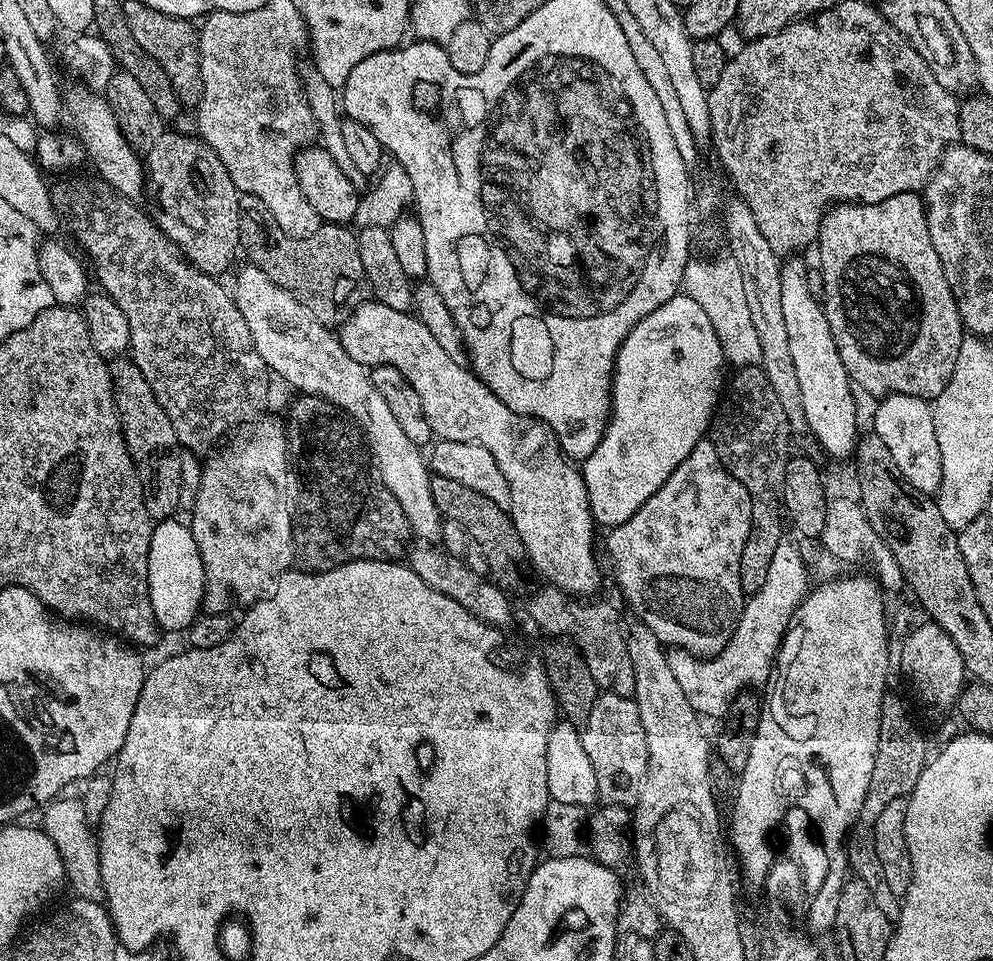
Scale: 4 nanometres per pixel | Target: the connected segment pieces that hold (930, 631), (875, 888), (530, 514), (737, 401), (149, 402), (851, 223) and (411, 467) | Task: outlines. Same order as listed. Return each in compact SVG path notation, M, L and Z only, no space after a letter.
M932 621L913 627L901 641L900 664L916 692L919 704L932 716L946 713L959 703L966 686L967 672L962 654L948 634Z
M885 695L882 702L882 714L878 726L878 754L874 758L874 771L870 773L870 786L866 790L866 798L860 813L852 824L852 831L846 837L848 867L855 879L866 882L870 886L870 894L874 894L874 902L878 902L882 914L895 922L900 916L901 897L890 890L882 866L878 863L878 850L874 850L874 822L878 822L878 814L882 814L882 806L894 802L894 798L906 798L914 790L925 764L930 759L928 744L920 733L918 725L912 721L908 708L900 696Z
M372 298L367 302L357 306L355 310L347 313L343 324L339 325L338 335L342 346L346 350L346 354L350 354L350 358L354 358L354 362L365 366L375 366L378 364L389 364L403 374L406 382L410 382L410 386L414 386L414 394L418 394L418 398L422 402L422 410L426 410L426 422L430 422L433 437L449 440L450 442L474 442L486 446L486 450L490 450L490 454L494 454L494 462L498 462L498 470L502 470L503 476L506 478L506 486L510 486L510 506L507 513L511 516L514 526L518 530L518 534L522 538L524 548L528 552L528 559L531 567L536 568L545 576L547 583L554 588L560 588L563 592L569 593L577 598L588 598L592 591L600 584L600 564L596 561L596 548L592 545L592 528L594 529L594 521L592 511L590 510L590 502L586 494L586 486L581 469L577 467L573 461L565 456L560 448L558 438L554 434L554 430L550 430L548 424L542 423L534 416L523 416L514 410L510 410L510 406L506 406L506 402L499 400L476 376L471 367L454 362L454 358L450 358L450 354L446 354L446 350L442 350L442 346L438 346L438 341L430 335L430 330L426 330L426 326L422 326L422 322L412 312L403 312L402 310L390 310L390 306L380 303L379 300Z
M749 366L733 373L713 415L710 439L724 469L734 474L734 478L746 486L746 494L750 494L752 525L742 546L740 585L745 594L755 594L766 582L774 549L786 536L786 520L782 515L784 463L790 455L788 439L793 439L794 433L788 425L786 410L782 410L782 402L778 402L778 394L774 394L774 386L770 386L762 367Z
M113 359L110 371L112 390L116 394L116 413L120 419L120 429L140 479L146 510L156 522L175 517L181 511L179 495L183 492L182 445L178 434L166 410L162 410L150 382L146 382L142 370L133 360Z
M915 192L894 194L877 204L857 204L841 202L825 212L820 223L818 249L820 248L820 264L818 270L824 279L824 295L822 303L826 322L830 322L830 334L834 334L834 342L838 346L838 354L842 354L842 366L846 366L848 378L857 389L869 392L875 398L883 398L891 393L917 396L929 402L936 399L950 382L950 374L954 374L954 362L958 362L958 350L962 346L966 329L960 320L958 306L954 294L950 290L950 282L946 282L946 274L942 262L938 258L938 250L934 250L934 242L930 242L930 230L924 213L924 201Z
M370 430L364 432L368 441L368 450L372 454L372 463L380 475L381 482L398 498L398 506L402 506L402 514L408 520L409 529L416 532L421 541L436 542L442 536L442 513L434 506L432 493L432 476L426 456L421 445L410 442L403 430Z

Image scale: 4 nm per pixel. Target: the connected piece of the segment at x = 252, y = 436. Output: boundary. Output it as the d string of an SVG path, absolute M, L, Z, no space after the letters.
M261 419L256 429L249 434L245 440L240 440L225 456L216 456L209 464L203 465L201 474L201 488L198 490L196 505L190 511L190 527L194 534L194 542L198 542L198 550L202 554L204 568L204 602L203 609L209 614L235 613L235 608L247 610L257 601L263 599L272 585L289 571L294 564L294 545L291 530L294 526L294 504L288 501L288 464L290 468L290 453L288 451L288 437L286 435L286 424L283 419L264 420Z

